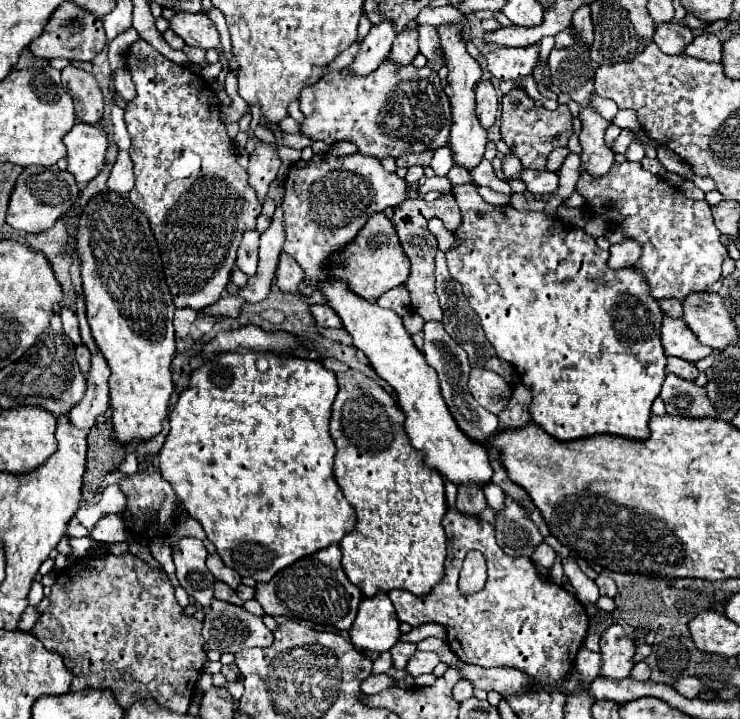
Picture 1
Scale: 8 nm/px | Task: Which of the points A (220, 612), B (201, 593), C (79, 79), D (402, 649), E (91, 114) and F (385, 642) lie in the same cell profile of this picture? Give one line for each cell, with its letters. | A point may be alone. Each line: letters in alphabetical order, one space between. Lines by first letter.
A
B
C E
D
F

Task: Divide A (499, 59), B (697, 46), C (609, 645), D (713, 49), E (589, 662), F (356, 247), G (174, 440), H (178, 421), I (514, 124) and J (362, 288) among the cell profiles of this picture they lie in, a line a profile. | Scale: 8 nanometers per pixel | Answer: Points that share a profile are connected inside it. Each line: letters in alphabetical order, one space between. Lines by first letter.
A
B D
C
E
F J
G H
I

